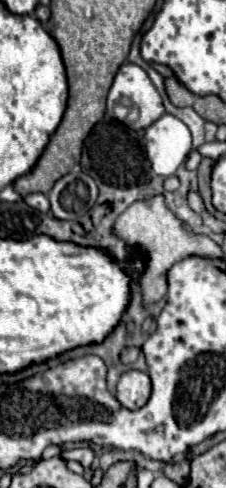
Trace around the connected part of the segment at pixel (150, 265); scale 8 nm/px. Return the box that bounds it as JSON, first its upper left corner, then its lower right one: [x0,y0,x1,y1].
[114,194,200,304]

